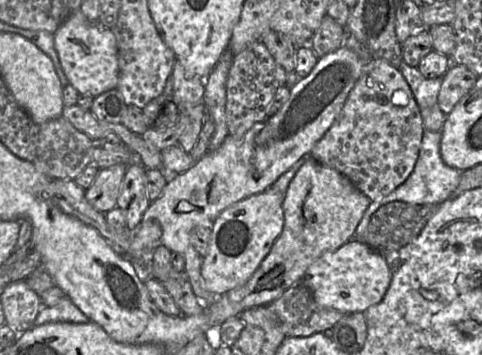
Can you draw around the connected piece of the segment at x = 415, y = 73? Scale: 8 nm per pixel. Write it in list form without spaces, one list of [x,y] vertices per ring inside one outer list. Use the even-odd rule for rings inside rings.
[[[404,61],[398,69],[407,81],[420,110],[438,104],[438,94],[443,77],[428,79],[422,75],[417,67],[409,66]]]

